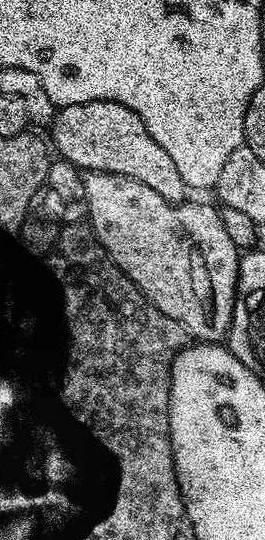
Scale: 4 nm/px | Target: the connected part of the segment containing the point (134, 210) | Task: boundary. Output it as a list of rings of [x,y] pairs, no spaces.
[[[94,170],[83,175],[85,182],[86,196],[89,202],[88,218],[90,223],[96,228],[97,234],[100,236],[99,241],[114,255],[115,261],[118,263],[121,270],[125,272],[133,281],[140,286],[152,302],[166,314],[166,316],[174,317],[181,321],[186,326],[190,335],[195,336],[201,343],[204,344],[220,344],[229,337],[232,328],[232,319],[228,317],[228,301],[235,299],[235,287],[229,282],[217,282],[211,278],[209,264],[203,259],[204,254],[210,254],[216,249],[215,242],[220,242],[224,235],[227,234],[226,228],[223,227],[221,211],[212,206],[207,206],[204,202],[192,202],[193,200],[185,200],[183,202],[171,202],[168,198],[163,198],[154,192],[154,188],[150,188],[146,184],[142,184],[138,180],[134,180],[130,176],[122,176],[121,174],[111,174],[110,172],[102,172]]]

